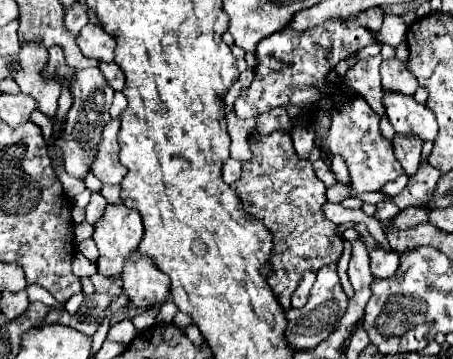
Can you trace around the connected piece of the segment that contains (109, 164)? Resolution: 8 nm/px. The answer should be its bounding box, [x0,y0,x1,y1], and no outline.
[91,118,127,184]

